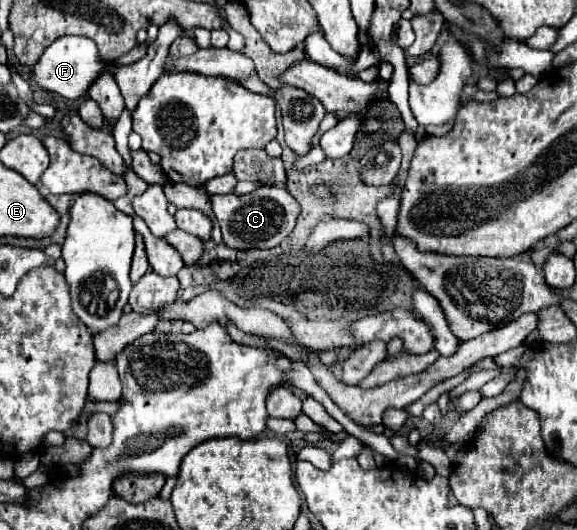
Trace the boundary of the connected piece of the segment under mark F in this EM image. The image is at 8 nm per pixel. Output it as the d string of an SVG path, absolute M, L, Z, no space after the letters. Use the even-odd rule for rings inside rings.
M61 37L55 43L51 43L45 53L41 55L39 63L33 67L33 85L57 95L63 95L65 99L79 99L83 95L89 93L89 87L99 79L99 75L103 73L111 73L115 75L117 67L121 67L123 63L119 61L111 61L111 59L101 59L97 45L93 43L93 39L89 37Z

